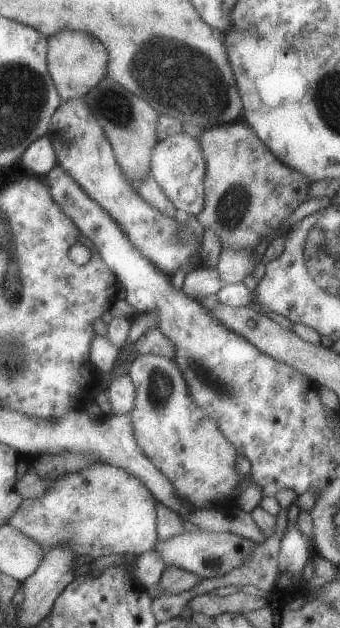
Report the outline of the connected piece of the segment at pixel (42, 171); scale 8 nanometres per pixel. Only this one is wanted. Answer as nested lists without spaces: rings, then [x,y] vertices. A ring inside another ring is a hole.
[[[50,135],[39,138],[39,140],[25,152],[23,167],[41,177],[47,178],[59,165],[60,159],[57,148]]]

